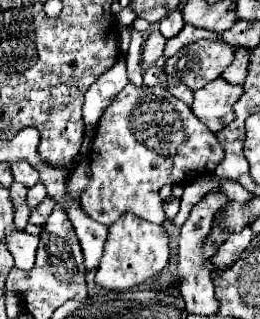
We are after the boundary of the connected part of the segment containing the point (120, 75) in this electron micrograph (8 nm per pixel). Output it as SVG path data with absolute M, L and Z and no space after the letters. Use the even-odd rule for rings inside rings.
M119 57L115 67L107 69L107 73L103 77L99 77L99 81L95 81L93 87L85 95L83 121L85 121L87 129L97 125L97 121L103 115L103 111L107 109L107 105L115 101L115 97L123 91L123 87L127 83L129 83L129 79L127 79L127 69L125 69L125 57Z

